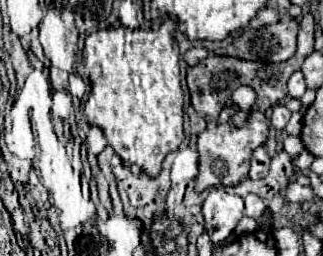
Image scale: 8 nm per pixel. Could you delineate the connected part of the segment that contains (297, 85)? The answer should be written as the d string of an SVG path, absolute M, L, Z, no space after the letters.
M296 71L296 73L290 77L290 81L288 81L288 95L294 97L294 99L302 99L304 91L306 91L304 77L302 77L300 71Z

